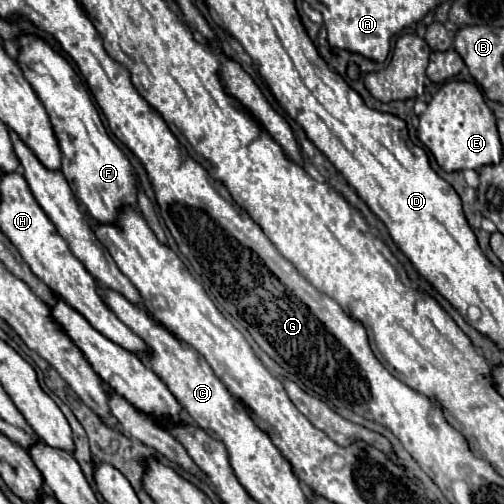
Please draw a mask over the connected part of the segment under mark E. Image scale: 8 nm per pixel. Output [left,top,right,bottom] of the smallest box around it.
[418,81,502,171]

